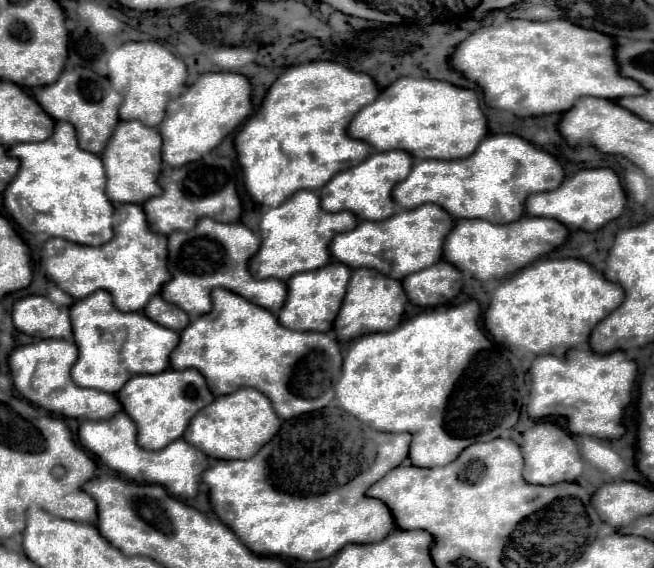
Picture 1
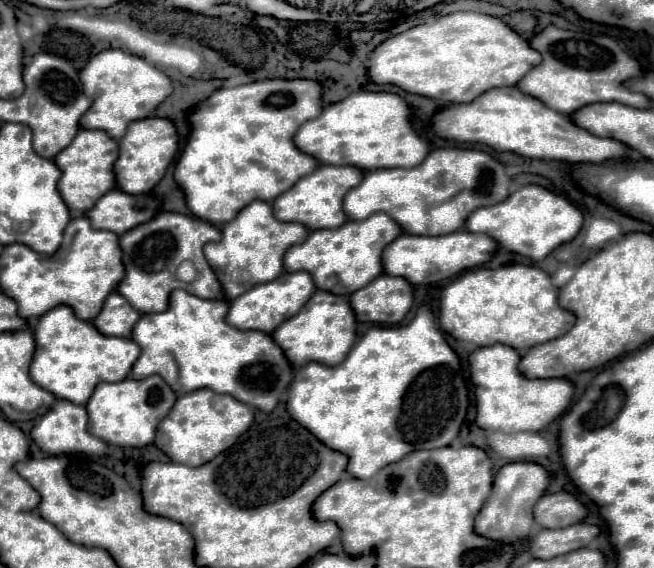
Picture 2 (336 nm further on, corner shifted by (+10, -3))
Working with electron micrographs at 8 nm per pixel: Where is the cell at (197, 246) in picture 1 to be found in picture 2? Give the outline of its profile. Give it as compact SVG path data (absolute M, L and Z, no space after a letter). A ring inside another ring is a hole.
M158 212L148 224L138 224L120 236L124 278L116 292L140 314L164 312L164 308L168 308L168 296L176 288L184 288L198 298L222 298L222 288L202 254L204 244L216 240L220 240L220 230L204 220L178 212Z

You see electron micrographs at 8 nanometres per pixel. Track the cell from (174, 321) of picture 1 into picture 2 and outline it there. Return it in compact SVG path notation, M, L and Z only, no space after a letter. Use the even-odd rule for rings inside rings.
M112 292L100 310L100 314L94 318L94 326L98 332L104 332L104 336L124 336L128 338L136 320L140 318L140 312L136 312L124 296L118 292Z

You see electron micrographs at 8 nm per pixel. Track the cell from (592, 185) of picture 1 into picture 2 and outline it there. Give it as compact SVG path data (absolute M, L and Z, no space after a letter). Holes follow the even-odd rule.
M534 184L518 188L506 200L494 206L478 208L476 212L472 212L472 216L468 216L464 224L464 230L492 236L492 240L496 240L500 248L510 250L514 254L522 254L530 260L544 260L554 248L564 242L570 242L580 232L580 228L582 214L574 204Z

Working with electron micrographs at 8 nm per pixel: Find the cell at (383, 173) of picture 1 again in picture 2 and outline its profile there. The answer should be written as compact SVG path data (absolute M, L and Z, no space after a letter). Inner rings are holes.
M320 164L312 174L300 178L290 190L282 192L272 202L272 212L280 222L298 222L308 230L320 228L338 228L346 222L346 214L342 210L342 200L348 190L360 184L364 172L354 166L328 166Z

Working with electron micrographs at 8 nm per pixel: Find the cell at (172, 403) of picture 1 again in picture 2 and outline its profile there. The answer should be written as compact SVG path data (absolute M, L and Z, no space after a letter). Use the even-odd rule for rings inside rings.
M148 376L144 380L120 380L120 382L100 382L90 400L86 402L88 412L88 432L98 436L110 446L120 448L144 448L154 442L156 426L170 412L176 402L176 394L160 376Z

